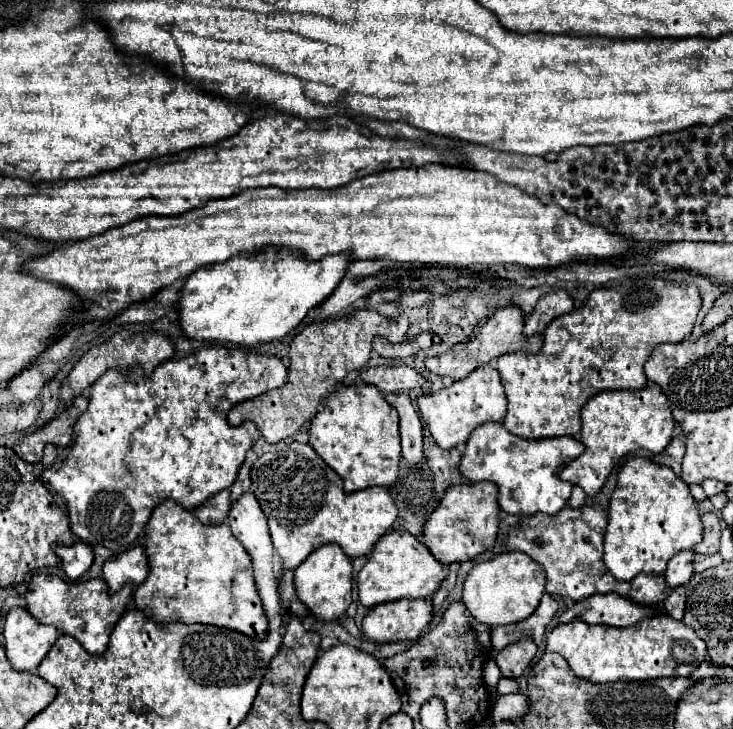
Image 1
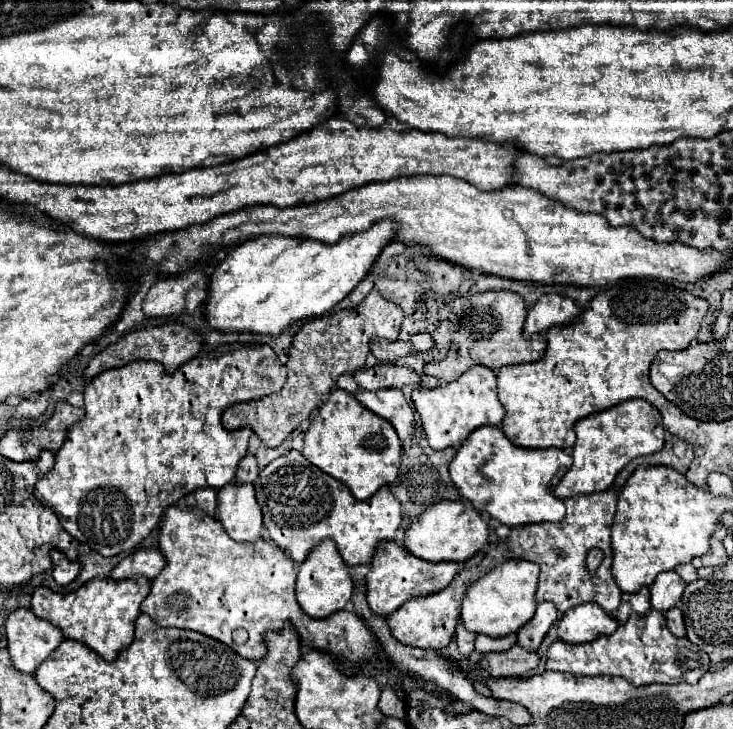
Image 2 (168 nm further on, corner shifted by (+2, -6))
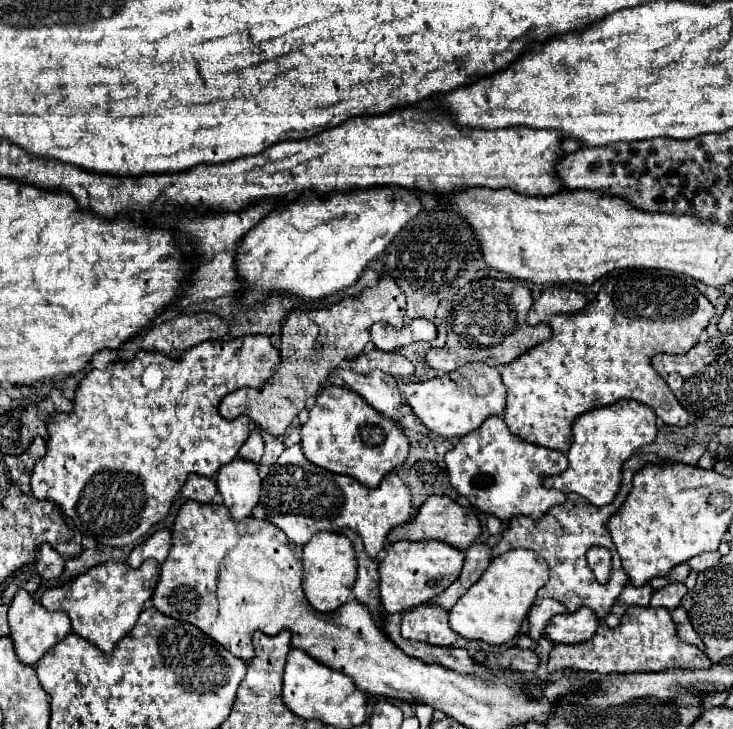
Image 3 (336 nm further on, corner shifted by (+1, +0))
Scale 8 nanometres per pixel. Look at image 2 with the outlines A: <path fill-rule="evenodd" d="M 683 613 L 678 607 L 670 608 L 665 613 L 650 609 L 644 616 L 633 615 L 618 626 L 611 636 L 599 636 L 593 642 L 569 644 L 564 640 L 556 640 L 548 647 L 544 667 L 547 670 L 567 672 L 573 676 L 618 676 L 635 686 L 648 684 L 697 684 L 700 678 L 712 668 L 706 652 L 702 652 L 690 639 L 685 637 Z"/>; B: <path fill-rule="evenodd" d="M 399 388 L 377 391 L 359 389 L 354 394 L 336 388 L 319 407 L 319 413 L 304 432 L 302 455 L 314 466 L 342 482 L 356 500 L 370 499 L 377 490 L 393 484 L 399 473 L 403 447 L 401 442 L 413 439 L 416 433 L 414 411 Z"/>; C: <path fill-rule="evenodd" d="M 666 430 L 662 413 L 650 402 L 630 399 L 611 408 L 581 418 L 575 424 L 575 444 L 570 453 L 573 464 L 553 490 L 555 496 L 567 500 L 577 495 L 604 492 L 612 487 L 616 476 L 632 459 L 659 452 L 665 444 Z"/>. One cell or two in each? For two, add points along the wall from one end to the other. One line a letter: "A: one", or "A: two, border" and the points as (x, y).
A: two, border (665, 613), (666, 627), (677, 637), (684, 637)
B: two, border (352, 395), (368, 409), (384, 418), (394, 428), (401, 441)
C: one

